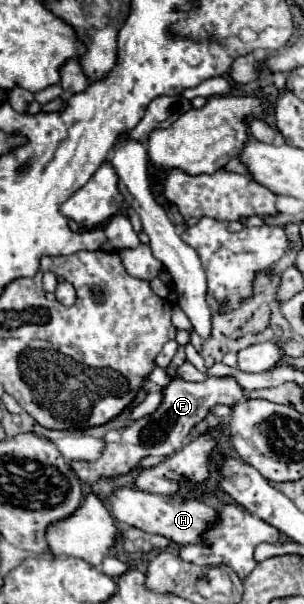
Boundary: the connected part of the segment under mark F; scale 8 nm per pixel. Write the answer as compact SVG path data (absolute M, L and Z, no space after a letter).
M178 347L172 363L166 367L166 373L172 377L170 383L166 387L162 387L162 403L160 407L152 413L146 415L138 421L134 421L132 425L124 427L120 433L120 441L116 443L106 443L102 449L102 457L96 461L72 461L70 467L76 471L76 475L80 477L80 481L84 483L96 483L102 477L116 477L116 475L124 475L130 469L134 469L140 459L144 457L168 457L170 453L174 453L176 449L180 449L190 433L190 429L200 423L216 405L232 405L236 403L244 391L238 387L236 381L230 379L206 379L202 383L190 383L184 381L176 375L176 369L184 363L184 349Z

